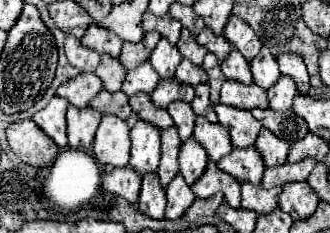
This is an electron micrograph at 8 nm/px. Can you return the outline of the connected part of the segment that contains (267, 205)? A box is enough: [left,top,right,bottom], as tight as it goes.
[242,183,282,213]

